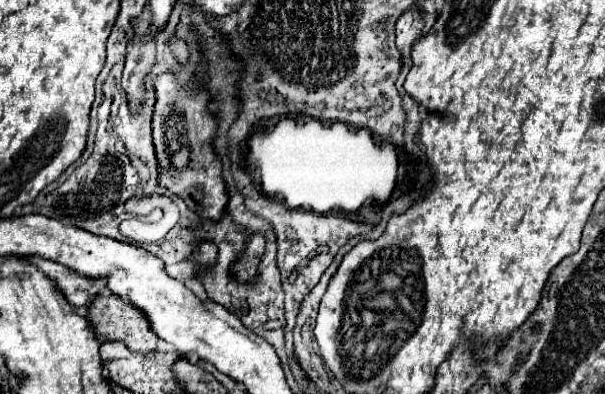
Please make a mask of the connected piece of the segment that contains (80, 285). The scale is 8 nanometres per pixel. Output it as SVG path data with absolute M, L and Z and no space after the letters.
M30 257L30 261L38 265L54 281L54 285L66 295L66 299L74 307L88 307L88 303L106 289L106 281L82 277L74 269L62 267L54 261L48 261L42 257Z

